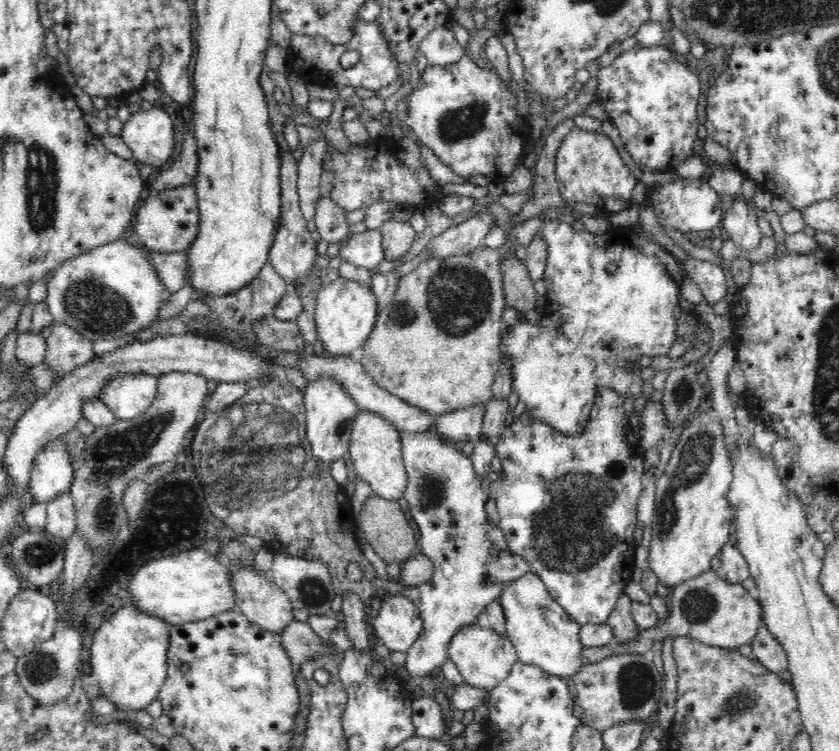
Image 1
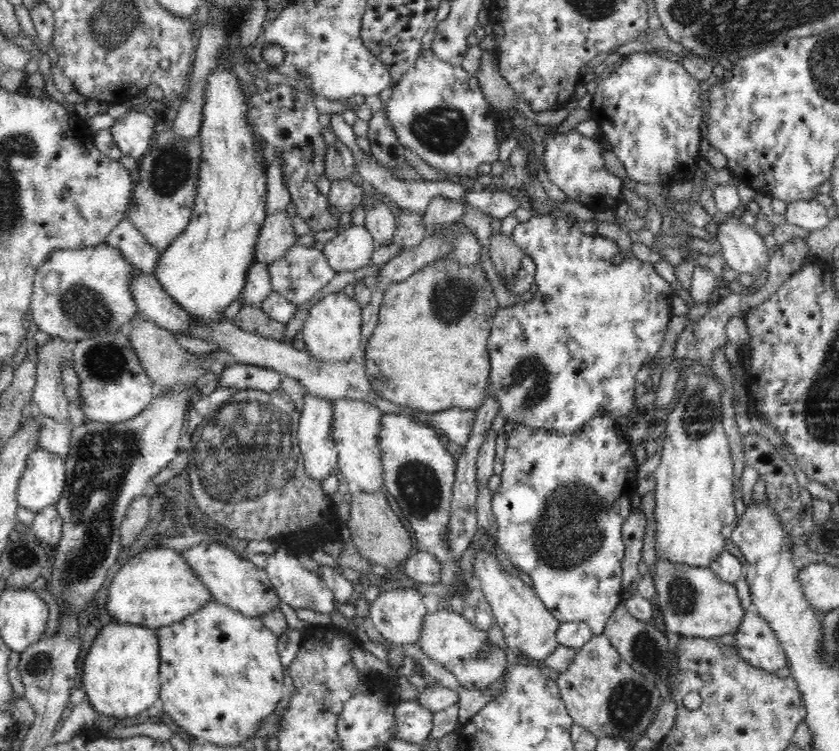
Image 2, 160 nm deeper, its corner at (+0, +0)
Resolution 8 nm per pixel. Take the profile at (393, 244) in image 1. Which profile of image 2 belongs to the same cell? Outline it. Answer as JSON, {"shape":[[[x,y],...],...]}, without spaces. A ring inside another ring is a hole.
{"shape":[[[378,201],[374,207],[365,212],[364,224],[366,230],[371,232],[376,246],[390,246],[395,235],[395,216],[390,207]]]}

